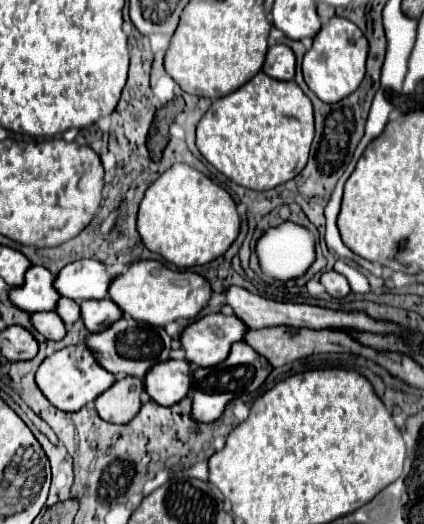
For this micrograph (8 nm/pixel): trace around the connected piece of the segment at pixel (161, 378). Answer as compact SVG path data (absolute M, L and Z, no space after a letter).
M162 361L154 365L144 377L144 391L152 401L170 407L180 401L192 385L192 367L188 361Z

